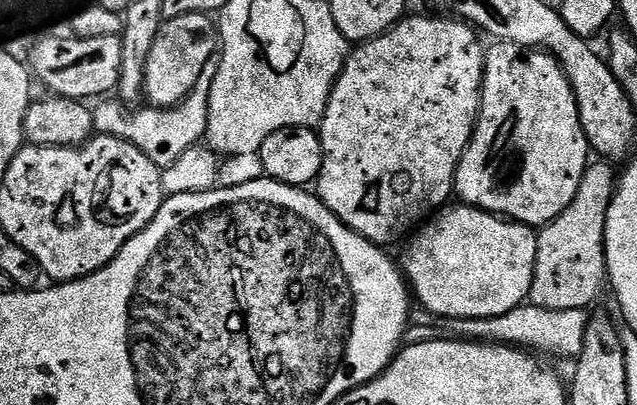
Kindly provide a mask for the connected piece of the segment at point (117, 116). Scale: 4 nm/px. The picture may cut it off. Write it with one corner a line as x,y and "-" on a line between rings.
214,51
209,57
208,64
204,66
204,71
201,72
196,87
180,105
171,107
144,106
138,111
134,111
116,98
99,101
93,109
95,133
128,139
134,146
140,148
159,169
168,169
186,150
199,145
205,137
208,124
208,98
211,96
212,83
216,80
217,73
220,72
221,59
221,53

